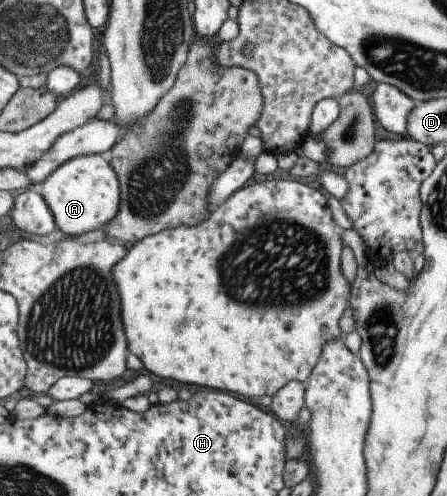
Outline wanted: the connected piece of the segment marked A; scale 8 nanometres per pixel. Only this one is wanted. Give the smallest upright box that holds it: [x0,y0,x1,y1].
[38,154,119,236]

